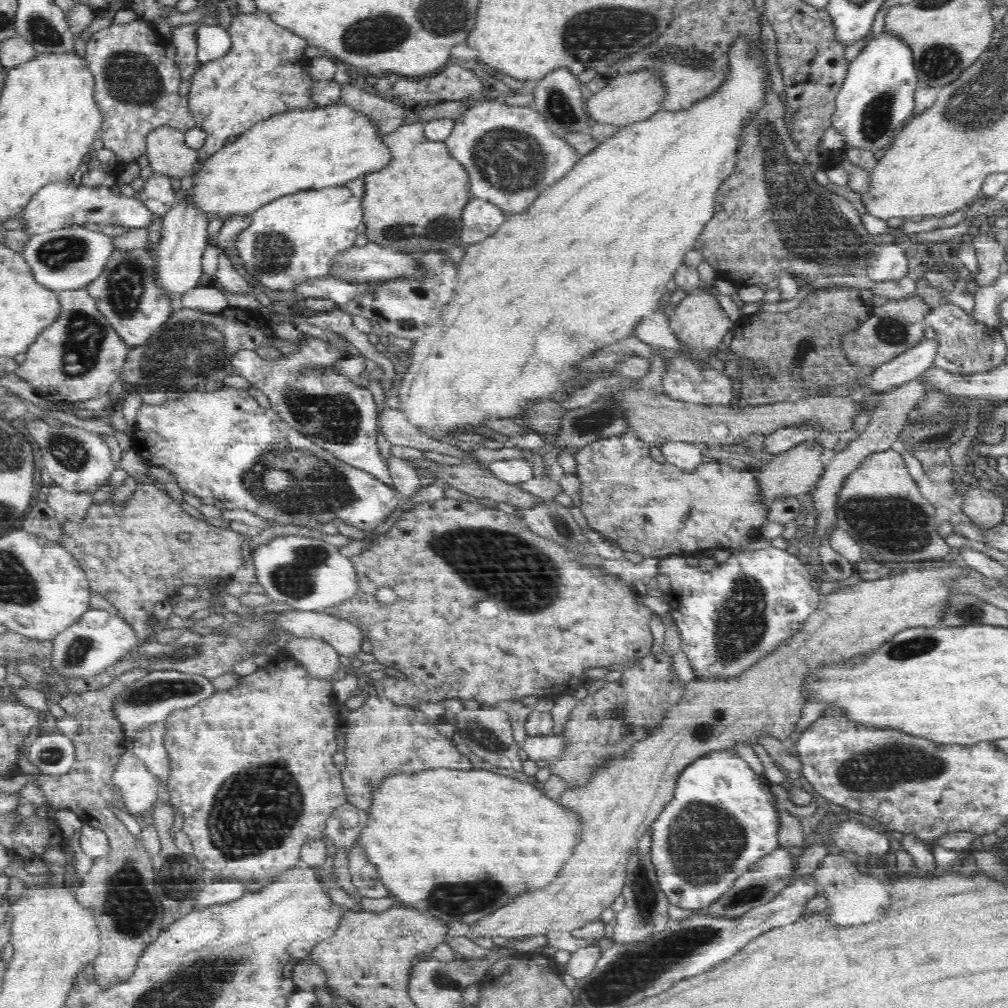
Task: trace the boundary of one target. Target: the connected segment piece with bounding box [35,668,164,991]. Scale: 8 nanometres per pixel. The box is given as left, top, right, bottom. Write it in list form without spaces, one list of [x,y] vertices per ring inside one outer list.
[[[141,668],[128,670],[112,680],[112,684],[100,690],[88,690],[60,698],[58,706],[64,708],[68,716],[80,722],[80,730],[71,738],[75,748],[76,762],[66,774],[50,776],[38,775],[35,784],[44,791],[50,804],[60,809],[71,810],[82,822],[96,830],[101,830],[107,837],[109,851],[93,859],[91,868],[84,876],[81,885],[75,886],[77,904],[83,908],[94,907],[93,920],[96,920],[101,947],[94,958],[95,982],[107,991],[112,986],[126,982],[139,966],[147,946],[161,933],[161,900],[156,894],[156,873],[150,864],[144,848],[138,848],[126,825],[116,817],[114,810],[122,808],[120,791],[112,785],[112,774],[118,766],[124,746],[123,727],[114,713],[114,700],[133,682],[148,674]]]

